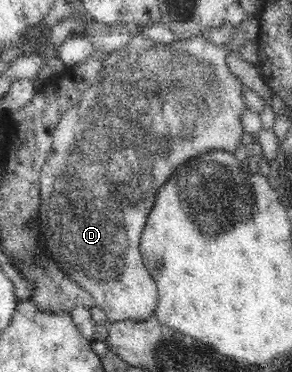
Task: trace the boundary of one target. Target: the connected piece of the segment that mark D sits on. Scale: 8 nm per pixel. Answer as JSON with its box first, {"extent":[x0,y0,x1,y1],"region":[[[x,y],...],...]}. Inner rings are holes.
{"extent":[30,33,246,324],"region":[[[139,33],[133,36],[123,49],[112,51],[105,56],[103,67],[98,71],[98,80],[85,90],[79,103],[63,112],[58,126],[54,129],[53,145],[42,165],[40,175],[41,201],[39,201],[37,217],[30,226],[37,227],[37,242],[43,246],[43,250],[47,250],[47,254],[59,264],[59,268],[63,270],[63,274],[67,275],[67,278],[85,288],[93,297],[94,306],[100,307],[105,312],[109,324],[119,322],[145,323],[151,317],[156,317],[157,307],[159,307],[159,302],[157,302],[159,293],[151,272],[143,263],[140,243],[149,212],[153,209],[162,185],[171,177],[175,169],[185,163],[187,159],[217,149],[234,153],[242,143],[241,138],[244,131],[241,119],[243,119],[243,111],[246,109],[243,102],[243,90],[241,90],[243,84],[229,70],[225,62],[227,53],[227,45],[213,44],[203,35],[178,39],[170,44],[164,44],[153,41],[148,35]],[[131,113],[135,115],[133,119],[129,119],[129,117],[105,117],[105,115],[131,115]]]}

